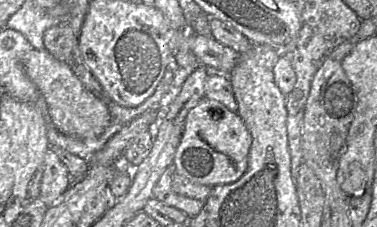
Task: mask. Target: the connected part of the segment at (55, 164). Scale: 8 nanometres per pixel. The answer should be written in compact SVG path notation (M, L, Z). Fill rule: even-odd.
M49 150L45 157L40 198L47 207L53 206L67 191L72 179L59 157Z

